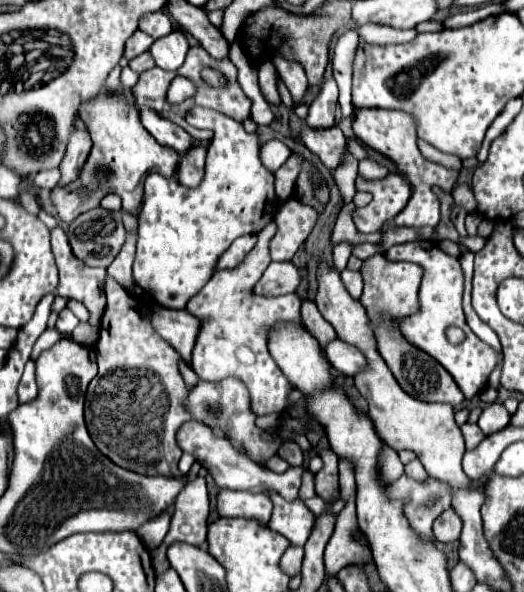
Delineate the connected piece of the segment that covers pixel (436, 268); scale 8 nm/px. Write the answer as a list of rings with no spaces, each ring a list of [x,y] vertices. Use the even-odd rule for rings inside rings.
[[[414,241],[414,243],[394,245],[384,253],[384,257],[388,257],[388,261],[412,261],[424,269],[420,291],[418,291],[418,311],[410,317],[396,319],[396,325],[400,327],[408,343],[432,355],[454,377],[454,381],[458,383],[466,399],[472,399],[488,385],[488,375],[498,365],[498,355],[496,351],[492,351],[492,347],[488,347],[482,339],[478,339],[466,325],[464,311],[462,311],[464,277],[462,277],[458,257],[444,253],[434,241]],[[448,325],[458,325],[460,329],[464,329],[466,341],[460,345],[450,345],[444,335]]]

